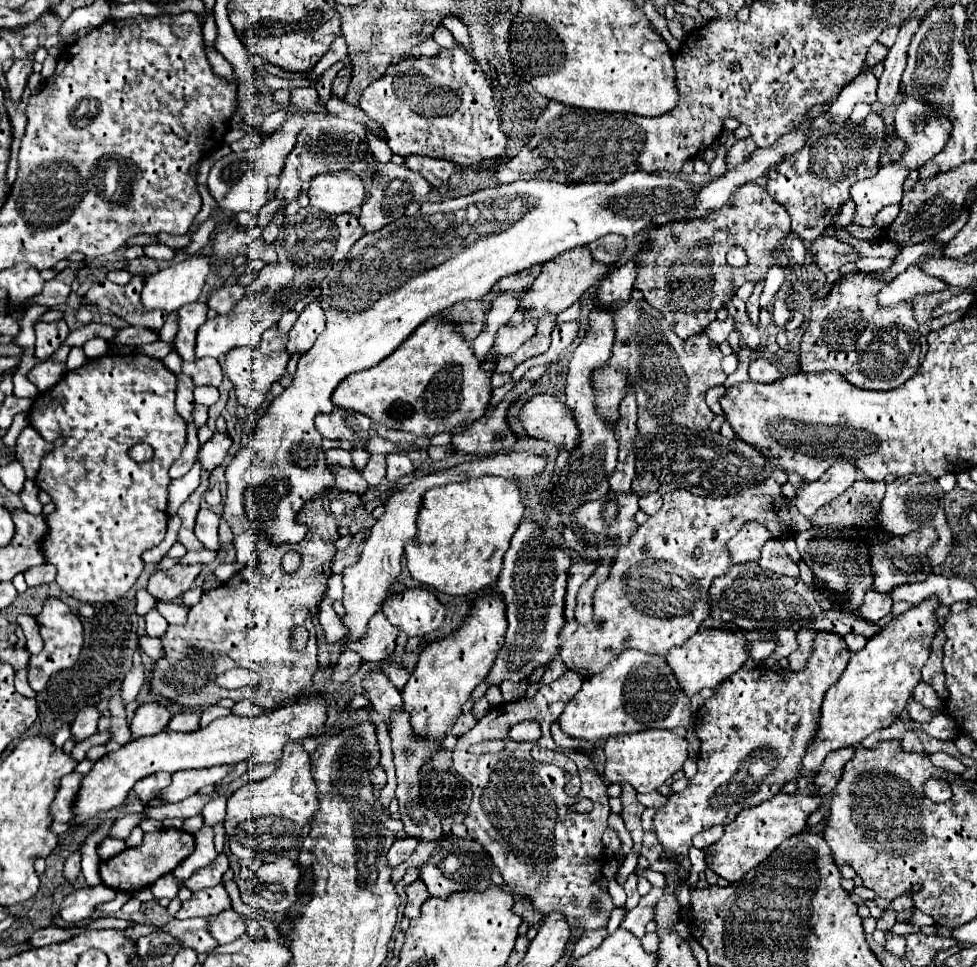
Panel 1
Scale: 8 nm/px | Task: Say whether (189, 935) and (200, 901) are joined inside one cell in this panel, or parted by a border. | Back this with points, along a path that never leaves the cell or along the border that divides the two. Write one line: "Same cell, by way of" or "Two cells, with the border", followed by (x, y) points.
Two cells, with the border (175, 918), (179, 920), (186, 920), (189, 918), (196, 917), (200, 918), (207, 916), (215, 916)

